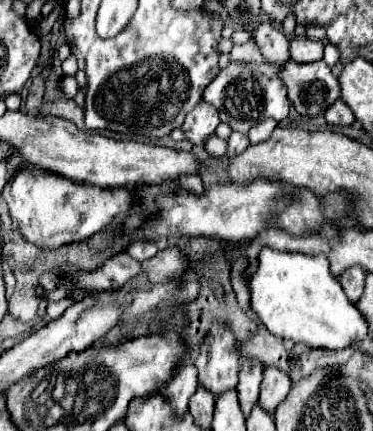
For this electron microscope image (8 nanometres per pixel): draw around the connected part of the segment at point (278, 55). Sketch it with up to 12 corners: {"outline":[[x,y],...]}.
{"outline":[[271,20],[259,24],[257,46],[269,62],[289,60],[289,40]]}

